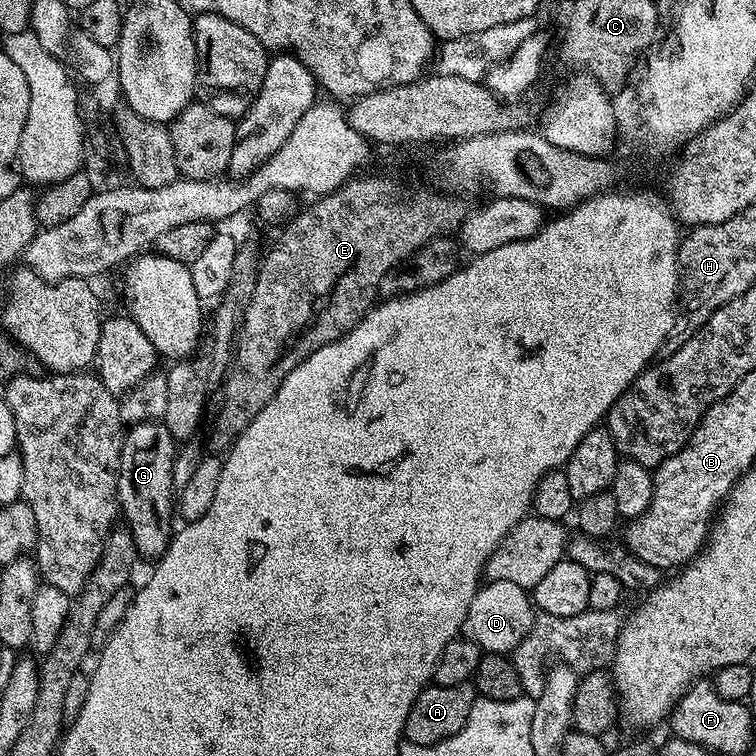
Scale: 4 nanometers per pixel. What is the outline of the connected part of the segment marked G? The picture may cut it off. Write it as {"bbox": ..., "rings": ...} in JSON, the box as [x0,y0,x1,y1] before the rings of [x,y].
{"bbox":[116,420,177,562],"rings":[[[148,420],[144,424],[134,424],[124,433],[120,461],[116,467],[116,499],[120,501],[123,519],[128,519],[127,527],[134,538],[137,557],[144,559],[145,556],[149,562],[155,562],[163,556],[174,535],[174,527],[172,528],[172,516],[174,520],[172,471],[177,451],[177,440],[172,437],[170,430],[166,430],[166,426],[162,422]]]}

